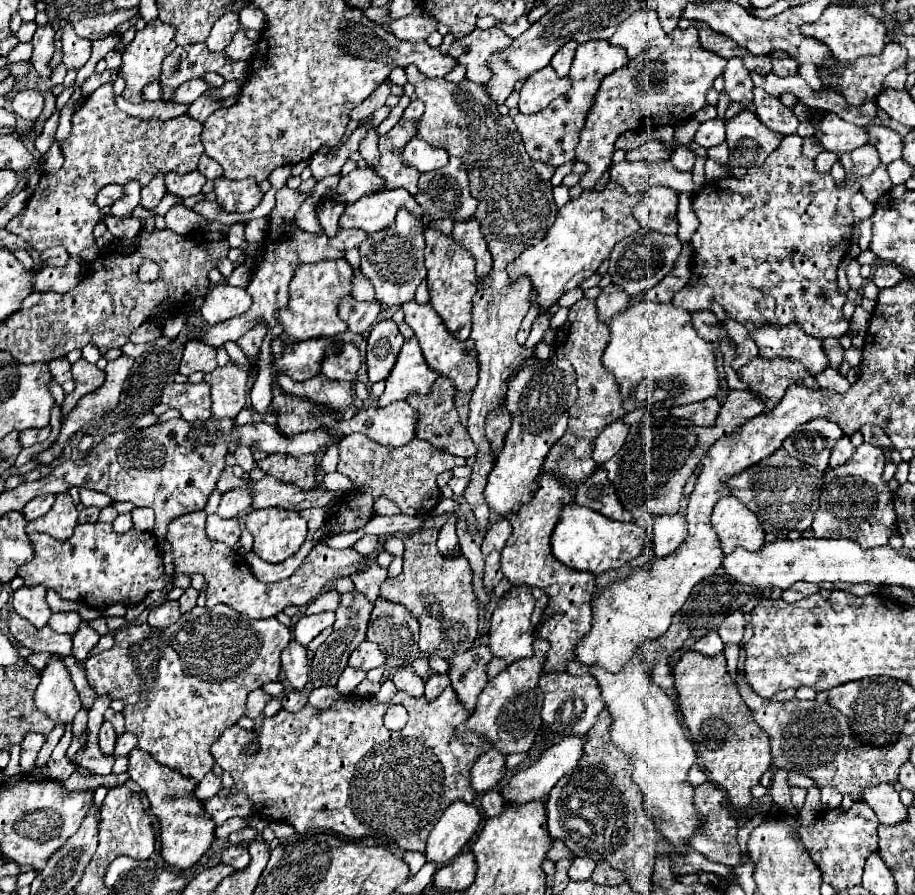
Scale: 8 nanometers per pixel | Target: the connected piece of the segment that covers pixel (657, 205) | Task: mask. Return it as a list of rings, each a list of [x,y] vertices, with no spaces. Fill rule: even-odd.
[[[651,186],[633,210],[641,226],[677,236],[677,192],[667,186]]]

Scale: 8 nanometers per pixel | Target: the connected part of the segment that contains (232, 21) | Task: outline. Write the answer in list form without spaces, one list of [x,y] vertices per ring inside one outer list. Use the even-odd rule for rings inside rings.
[[[225,14],[225,16],[221,16],[221,18],[213,24],[211,34],[209,34],[209,38],[205,40],[207,48],[209,48],[211,52],[221,52],[221,50],[231,42],[231,38],[233,38],[237,26],[241,26],[241,24],[239,24],[239,14]]]

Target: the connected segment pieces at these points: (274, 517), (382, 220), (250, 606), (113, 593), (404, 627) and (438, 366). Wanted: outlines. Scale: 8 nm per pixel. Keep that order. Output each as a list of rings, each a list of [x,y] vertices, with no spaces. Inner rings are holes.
[[[285,508],[251,510],[245,526],[255,538],[253,552],[271,564],[293,556],[307,538],[307,522],[297,512]]]
[[[401,188],[375,192],[353,204],[347,204],[345,212],[339,218],[339,226],[359,228],[359,230],[365,230],[367,234],[373,234],[373,232],[389,228],[395,222],[397,210],[401,208],[407,208],[421,222],[423,228],[429,226],[429,222],[423,220],[423,210],[417,204],[417,200]]]
[[[191,512],[191,514],[183,514],[179,518],[173,518],[167,524],[167,542],[171,546],[175,576],[203,574],[203,578],[205,578],[203,594],[207,598],[209,608],[223,602],[247,618],[277,616],[285,606],[307,606],[309,602],[313,602],[319,596],[319,592],[325,586],[333,584],[341,576],[351,576],[355,570],[359,570],[365,564],[365,556],[359,554],[355,548],[333,550],[327,544],[323,544],[321,540],[317,540],[317,544],[313,546],[309,556],[295,570],[295,574],[291,574],[289,578],[285,578],[281,582],[265,584],[265,582],[259,582],[251,574],[245,558],[241,558],[233,548],[229,548],[221,542],[219,544],[211,542],[207,538],[205,518],[207,518],[205,512]]]
[[[95,522],[95,524],[77,524],[73,536],[65,542],[53,542],[49,534],[41,534],[41,532],[29,534],[29,540],[35,548],[35,554],[31,562],[25,562],[17,570],[17,576],[25,580],[25,586],[45,586],[57,590],[63,600],[73,600],[97,610],[105,610],[113,604],[133,606],[141,602],[149,592],[161,590],[165,586],[163,566],[157,560],[157,538],[153,532],[139,532],[131,528],[125,534],[117,534],[113,532],[111,524]]]
[[[377,598],[369,618],[367,640],[375,642],[381,652],[401,652],[401,666],[407,666],[419,654],[419,622],[405,606]]]
[[[407,302],[401,306],[401,310],[405,312],[405,322],[413,328],[415,338],[421,344],[423,356],[427,360],[427,366],[431,370],[435,370],[437,374],[449,378],[455,386],[455,400],[467,400],[467,396],[471,394],[471,390],[477,384],[477,372],[479,372],[479,360],[477,360],[477,350],[475,350],[475,342],[469,340],[453,340],[453,336],[445,330],[445,324],[441,322],[439,314],[433,310],[433,306],[429,304],[417,304],[417,302]]]

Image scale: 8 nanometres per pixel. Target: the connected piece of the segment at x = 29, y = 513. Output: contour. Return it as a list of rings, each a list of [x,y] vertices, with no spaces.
[[[41,494],[41,496],[33,498],[33,500],[29,500],[27,506],[23,508],[23,516],[27,520],[35,520],[35,518],[47,514],[47,510],[53,506],[55,498],[57,498],[57,494]]]

